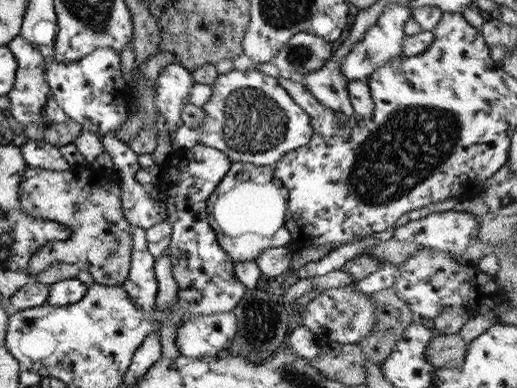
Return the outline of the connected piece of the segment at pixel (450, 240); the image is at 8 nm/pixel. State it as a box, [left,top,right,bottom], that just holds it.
[393,209,478,254]

